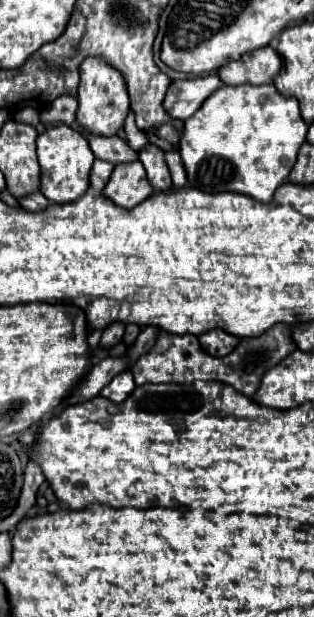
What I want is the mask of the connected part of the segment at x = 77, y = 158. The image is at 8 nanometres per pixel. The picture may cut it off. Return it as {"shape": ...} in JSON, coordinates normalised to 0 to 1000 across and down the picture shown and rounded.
{"shape":[[[197,201],[197,204],[146,207],[146,214],[121,220],[115,237],[121,237],[121,263],[134,276],[127,311],[178,331],[217,331],[261,321],[261,314],[274,314],[287,305],[287,269],[299,266],[299,250],[287,243],[274,220],[255,211]]]}

